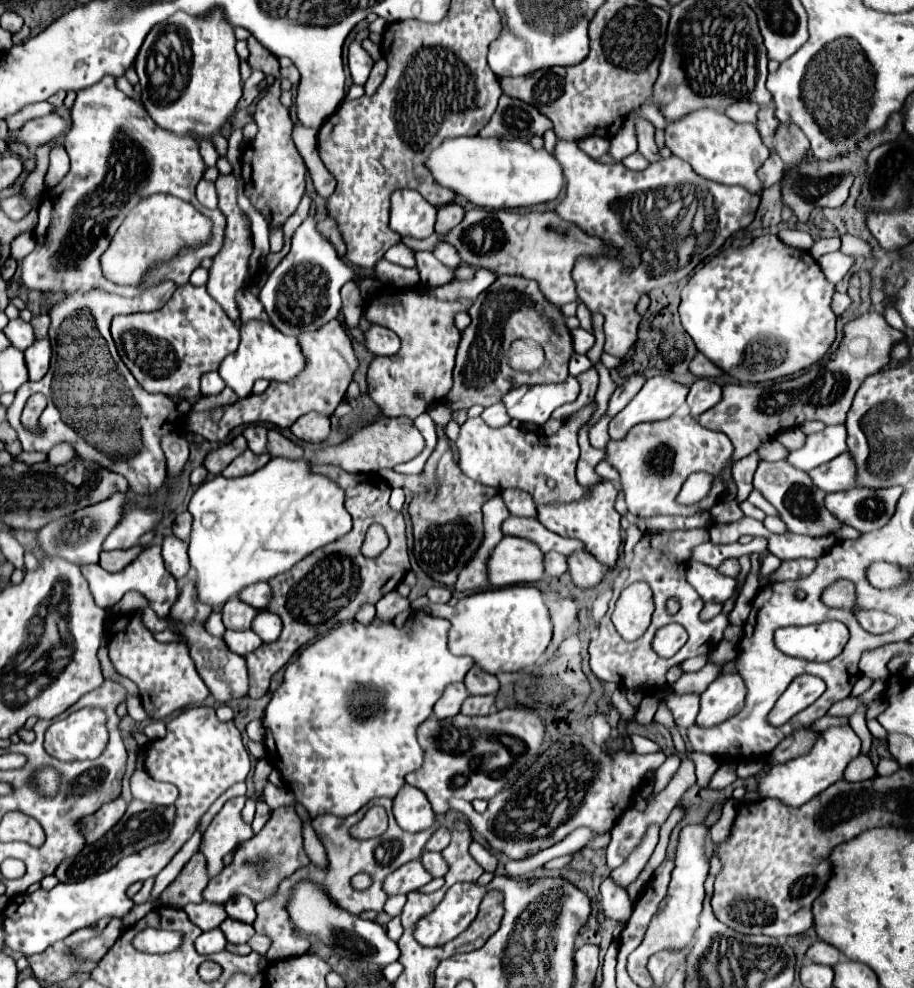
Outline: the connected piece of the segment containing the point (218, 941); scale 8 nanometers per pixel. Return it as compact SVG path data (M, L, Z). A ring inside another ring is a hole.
M219 928L211 930L211 932L203 932L195 940L195 948L199 954L215 954L215 952L225 950L225 946L227 946L227 938Z

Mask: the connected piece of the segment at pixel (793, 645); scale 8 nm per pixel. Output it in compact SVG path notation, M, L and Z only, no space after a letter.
M789 626L789 628L779 628L775 632L775 646L789 654L789 656L799 656L801 658L801 628Z

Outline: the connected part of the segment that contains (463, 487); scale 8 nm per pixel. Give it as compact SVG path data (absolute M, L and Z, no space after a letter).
M437 424L437 432L439 432L437 448L429 456L425 470L423 470L425 476L431 478L429 482L433 482L433 486L437 486L437 490L433 490L433 494L425 494L425 496L417 494L417 490L421 490L421 482L425 482L425 478L399 474L391 468L384 468L379 471L379 474L387 480L392 488L407 488L415 494L413 502L411 502L411 518L413 518L415 552L419 554L419 566L435 582L439 582L447 588L453 588L459 572L475 556L477 548L483 542L483 510L481 508L489 498L493 498L497 494L497 490L493 490L491 486L483 486L481 482L465 476L461 472L457 460L453 458L449 440L445 436L445 428Z

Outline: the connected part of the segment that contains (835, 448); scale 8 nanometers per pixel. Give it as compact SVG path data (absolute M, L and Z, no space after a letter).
M837 424L837 426L827 426L823 432L807 436L805 444L799 450L789 452L789 456L785 460L791 466L795 466L797 470L809 472L809 470L817 468L819 464L833 460L837 454L841 454L845 450L847 450L845 426Z

